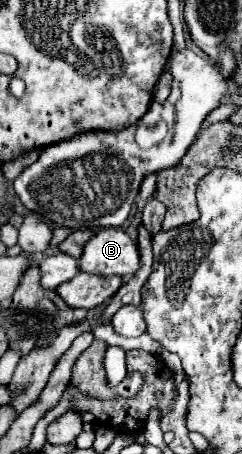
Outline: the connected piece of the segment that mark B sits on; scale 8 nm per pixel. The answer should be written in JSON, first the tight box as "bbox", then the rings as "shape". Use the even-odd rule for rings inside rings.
{"bbox":[80,228,140,276],"shape":[[[120,228],[100,230],[84,246],[80,270],[98,276],[134,276],[140,270],[138,244]]]}

